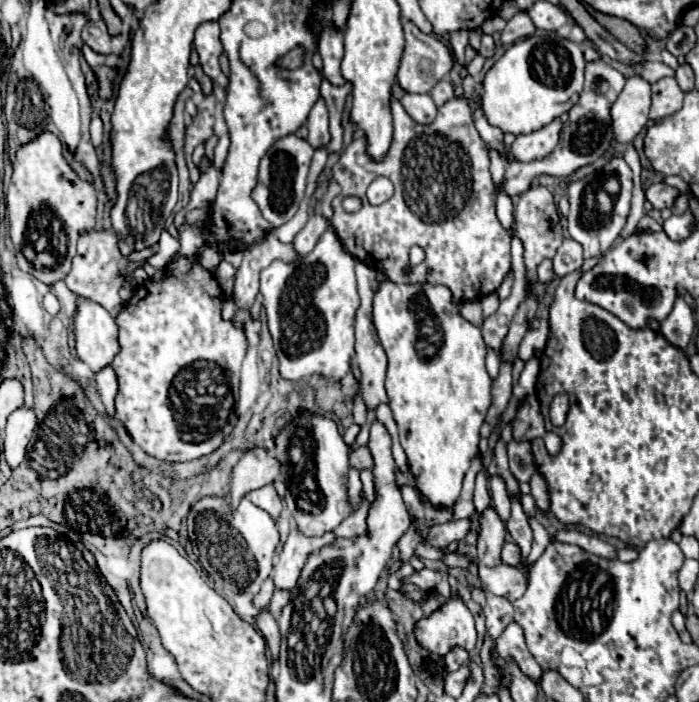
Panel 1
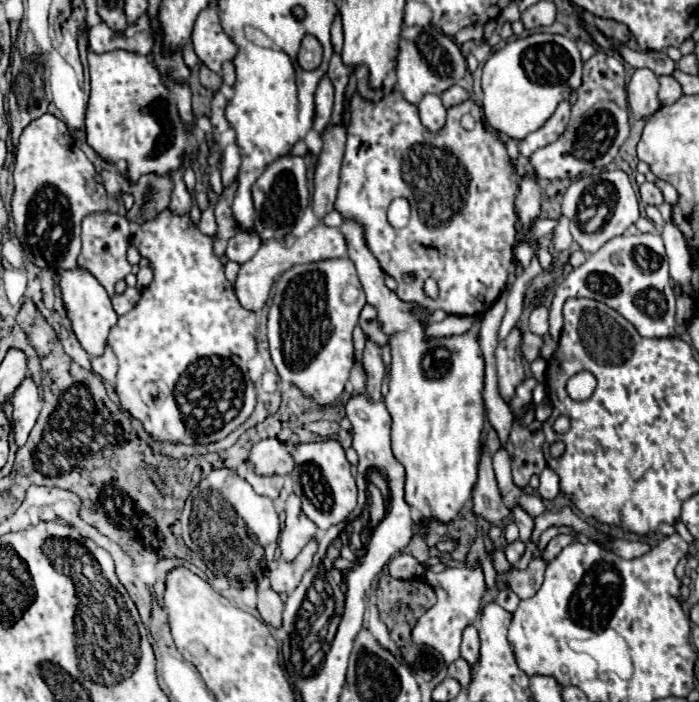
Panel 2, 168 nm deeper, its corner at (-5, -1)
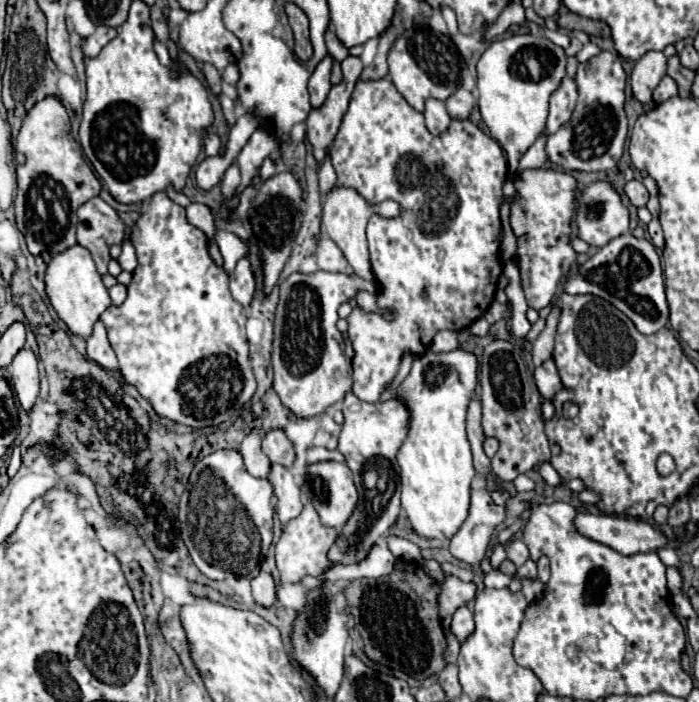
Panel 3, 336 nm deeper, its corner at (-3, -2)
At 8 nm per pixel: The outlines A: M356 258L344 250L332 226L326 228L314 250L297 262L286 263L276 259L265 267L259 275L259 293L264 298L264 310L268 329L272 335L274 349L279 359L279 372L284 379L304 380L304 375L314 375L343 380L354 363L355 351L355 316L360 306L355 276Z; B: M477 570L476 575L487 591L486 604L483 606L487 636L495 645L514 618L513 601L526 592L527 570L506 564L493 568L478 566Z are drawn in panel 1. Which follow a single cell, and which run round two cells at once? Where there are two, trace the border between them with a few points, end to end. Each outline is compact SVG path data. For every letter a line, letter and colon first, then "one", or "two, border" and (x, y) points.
A: one
B: two, border (487, 593), (490, 592), (503, 596), (512, 602)

